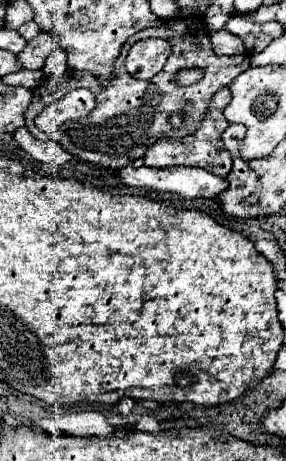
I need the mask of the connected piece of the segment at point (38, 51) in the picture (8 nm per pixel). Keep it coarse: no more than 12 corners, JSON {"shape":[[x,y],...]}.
{"shape":[[39,33],[17,57],[23,69],[43,69],[57,49],[51,33]]}

